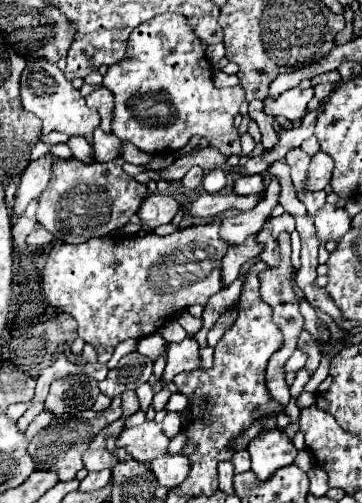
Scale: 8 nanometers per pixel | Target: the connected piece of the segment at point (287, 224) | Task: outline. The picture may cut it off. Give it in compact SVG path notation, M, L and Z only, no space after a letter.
M282 214L282 216L274 216L274 218L270 218L268 220L268 224L270 224L270 230L272 230L272 236L274 238L278 238L280 236L280 232L294 232L294 220L292 220L292 216L290 214Z

